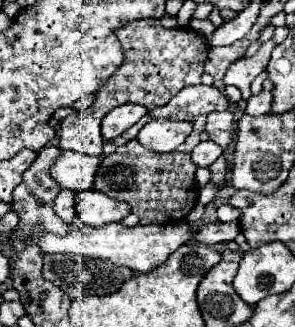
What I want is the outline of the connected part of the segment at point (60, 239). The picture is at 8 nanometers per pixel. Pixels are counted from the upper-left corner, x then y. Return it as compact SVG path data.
M108 223L104 227L74 225L74 229L68 235L42 231L42 225L34 225L26 243L38 245L42 253L74 253L74 255L110 261L114 265L146 273L158 267L158 263L164 263L168 255L172 255L182 243L188 243L190 239L194 239L194 231L188 223L176 223L176 225L166 223L166 225L144 225L144 227L142 225L126 227L122 223Z

